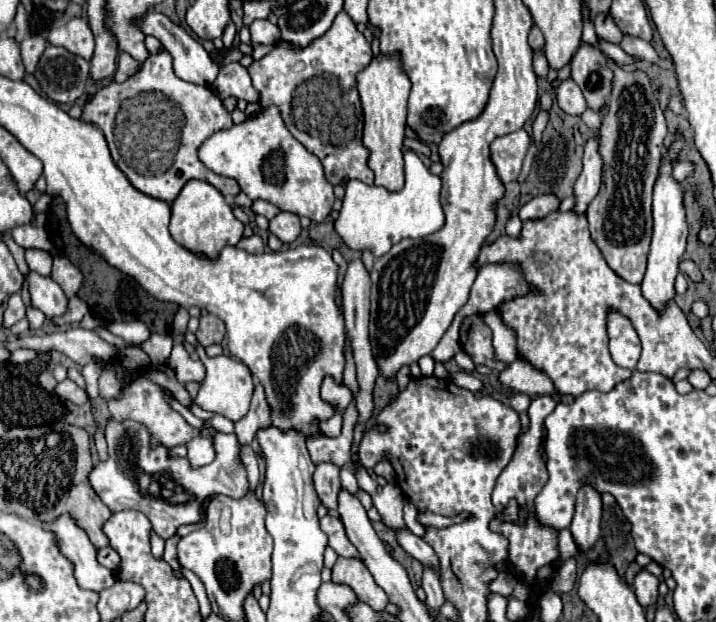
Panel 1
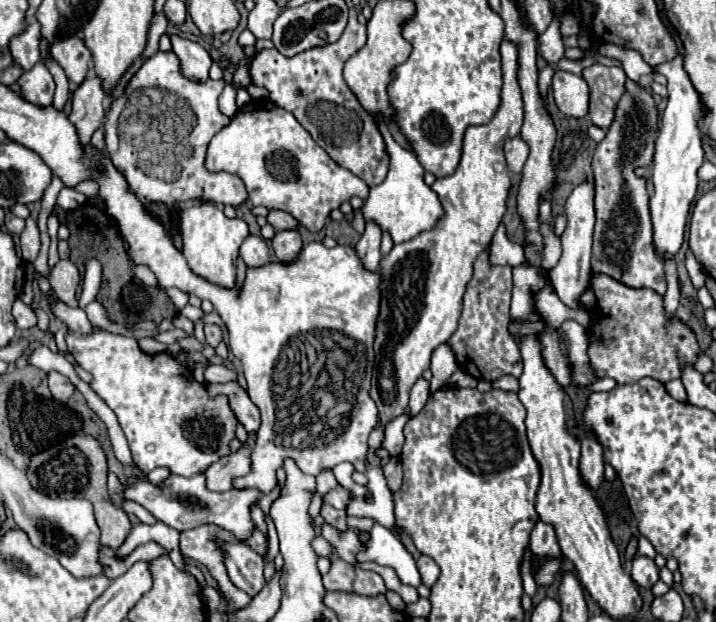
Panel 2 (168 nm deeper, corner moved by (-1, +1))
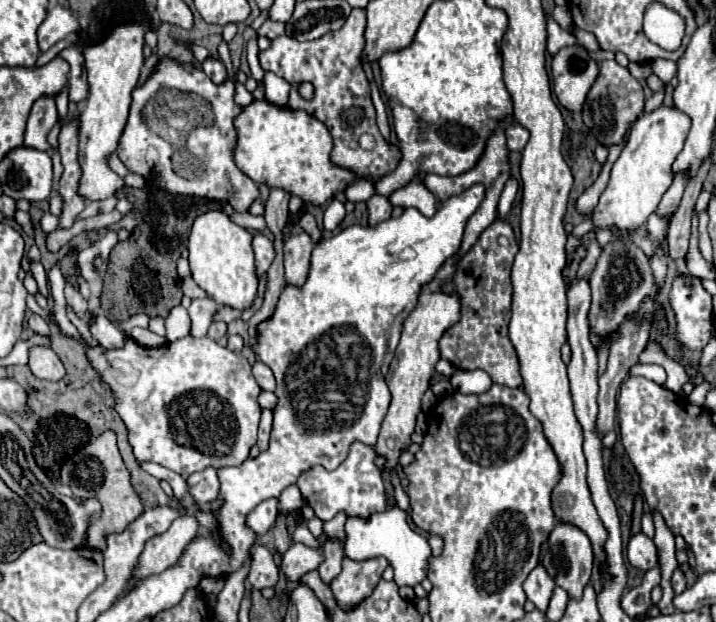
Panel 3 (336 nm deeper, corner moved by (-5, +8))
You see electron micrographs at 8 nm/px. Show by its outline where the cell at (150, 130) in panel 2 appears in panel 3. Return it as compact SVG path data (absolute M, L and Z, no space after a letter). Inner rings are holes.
M173 60L159 62L155 74L137 90L133 90L133 104L129 110L129 120L121 136L117 154L121 162L135 174L147 178L151 172L157 174L157 184L171 194L211 198L227 202L237 212L247 212L253 200L259 198L257 184L245 176L233 160L233 150L237 146L235 118L241 114L241 106L235 104L235 84L229 80L225 84L213 84L201 68L181 66Z

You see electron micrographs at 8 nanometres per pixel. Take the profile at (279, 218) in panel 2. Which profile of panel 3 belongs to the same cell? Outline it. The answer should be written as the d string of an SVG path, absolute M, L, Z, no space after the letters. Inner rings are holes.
M307 212L307 214L303 214L301 216L301 220L299 220L299 226L313 238L313 242L315 244L319 244L321 240L323 240L323 232L319 230L319 226L317 226L317 222L315 222L315 218Z

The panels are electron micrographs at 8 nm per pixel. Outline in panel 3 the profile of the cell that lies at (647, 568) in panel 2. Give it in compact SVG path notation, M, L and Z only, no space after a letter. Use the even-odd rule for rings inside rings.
M643 532L631 536L629 546L627 546L627 558L631 562L631 566L639 568L639 570L649 570L657 564L657 548L655 542L645 536Z

